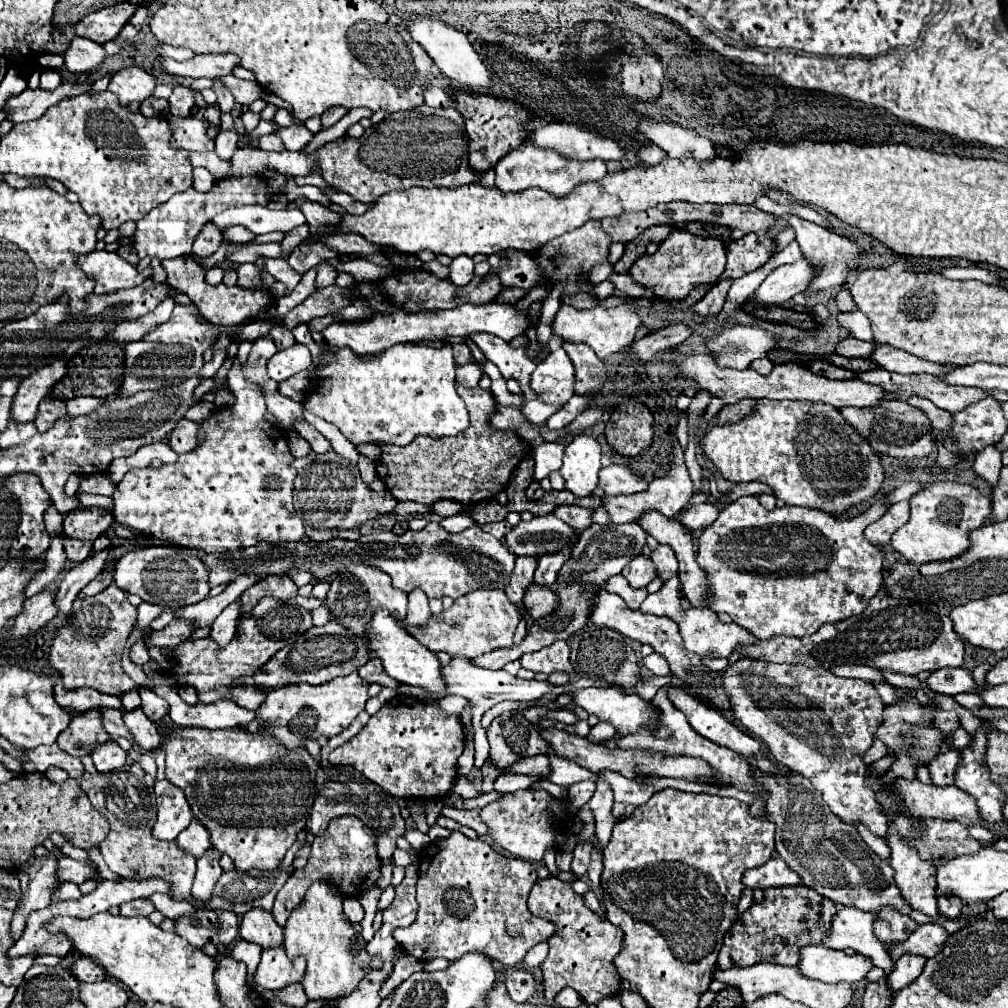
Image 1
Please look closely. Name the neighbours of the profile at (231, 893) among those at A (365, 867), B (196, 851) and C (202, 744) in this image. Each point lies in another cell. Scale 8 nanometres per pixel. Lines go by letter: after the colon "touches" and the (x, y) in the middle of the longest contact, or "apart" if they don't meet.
A: touches (277, 892)
B: apart
C: touches (256, 869)

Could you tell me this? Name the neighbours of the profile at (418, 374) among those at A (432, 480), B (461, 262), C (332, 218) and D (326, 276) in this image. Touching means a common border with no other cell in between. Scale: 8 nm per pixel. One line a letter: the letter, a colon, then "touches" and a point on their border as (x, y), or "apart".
A: touches (442, 436)
B: apart
C: apart
D: apart

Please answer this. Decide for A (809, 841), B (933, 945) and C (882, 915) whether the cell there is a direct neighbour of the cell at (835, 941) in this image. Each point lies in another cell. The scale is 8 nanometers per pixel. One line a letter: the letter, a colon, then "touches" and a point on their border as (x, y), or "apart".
A: touches (857, 908)
B: touches (889, 955)
C: touches (875, 933)

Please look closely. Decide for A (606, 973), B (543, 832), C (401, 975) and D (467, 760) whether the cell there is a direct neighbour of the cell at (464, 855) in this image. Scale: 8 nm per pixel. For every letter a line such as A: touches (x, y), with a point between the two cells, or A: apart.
A: touches (540, 916)
B: touches (523, 859)
C: touches (415, 957)
D: apart

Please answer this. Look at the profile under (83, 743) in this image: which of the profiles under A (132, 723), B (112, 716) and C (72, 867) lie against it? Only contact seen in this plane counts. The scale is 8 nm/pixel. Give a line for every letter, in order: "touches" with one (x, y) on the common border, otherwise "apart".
A: apart
B: touches (102, 724)
C: apart

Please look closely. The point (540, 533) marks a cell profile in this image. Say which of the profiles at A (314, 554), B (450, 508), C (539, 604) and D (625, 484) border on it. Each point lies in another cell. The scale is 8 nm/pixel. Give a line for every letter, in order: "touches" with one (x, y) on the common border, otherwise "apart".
A: touches (507, 548)
B: apart
C: apart
D: apart

